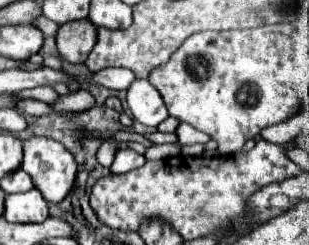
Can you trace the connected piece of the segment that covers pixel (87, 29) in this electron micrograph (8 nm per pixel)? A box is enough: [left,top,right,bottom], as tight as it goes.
[57,20,97,62]

